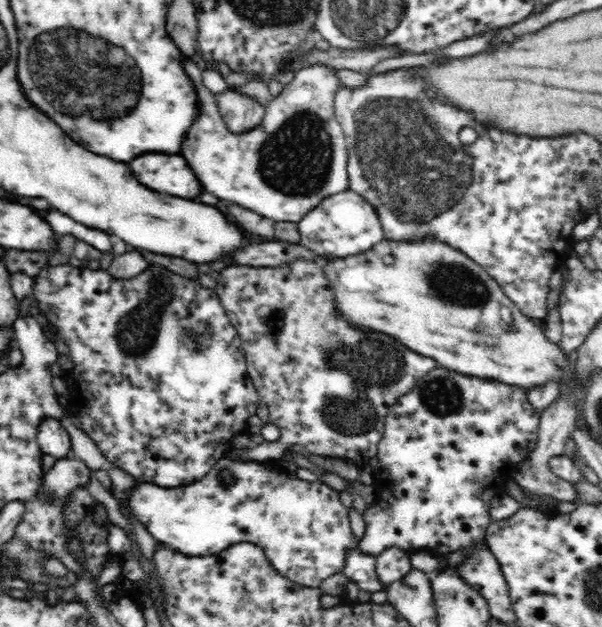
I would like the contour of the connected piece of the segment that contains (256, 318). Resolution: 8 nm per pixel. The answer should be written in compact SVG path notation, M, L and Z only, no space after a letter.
M297 260L289 266L281 266L281 268L251 268L251 266L233 266L221 272L217 282L217 296L221 301L221 305L225 309L231 324L237 329L239 338L242 342L242 349L247 358L247 368L249 368L249 377L253 382L254 388L257 390L260 400L263 401L269 409L271 423L277 426L280 431L280 437L272 444L253 444L245 449L243 454L235 457L234 460L239 462L247 462L247 460L257 460L263 462L276 463L284 456L287 450L293 444L303 446L307 452L311 452L316 456L331 456L331 458L347 458L351 462L361 462L365 456L375 456L378 451L378 444L381 440L383 428L385 426L385 416L388 416L389 409L396 403L396 400L407 394L417 384L417 380L426 376L435 368L435 360L427 358L427 356L419 356L417 352L409 352L409 348L397 344L397 340L389 338L389 336L381 336L375 332L357 332L353 328L349 328L349 324L335 312L333 308L333 291L329 288L330 282L321 272L322 264L315 262L303 262Z

